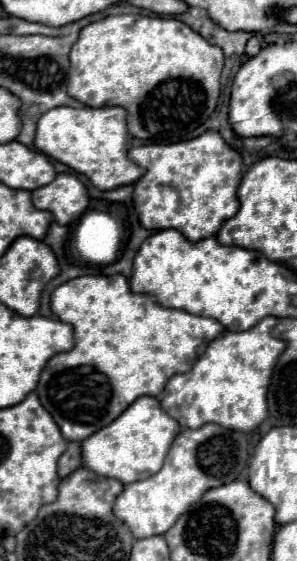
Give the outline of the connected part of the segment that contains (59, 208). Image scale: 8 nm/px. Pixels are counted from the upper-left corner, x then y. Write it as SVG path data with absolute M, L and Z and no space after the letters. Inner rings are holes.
M60 173L52 183L32 191L36 209L50 211L60 225L74 225L88 207L84 183L70 173Z

